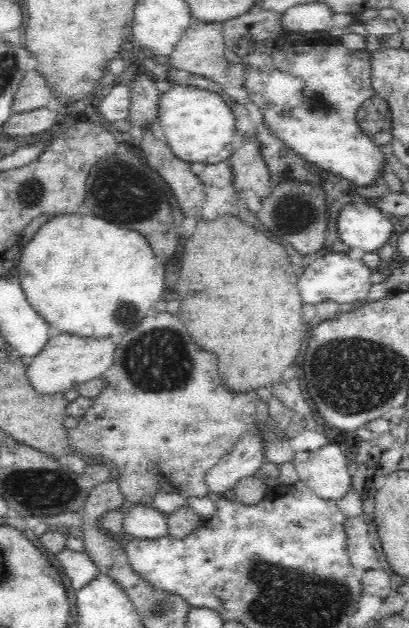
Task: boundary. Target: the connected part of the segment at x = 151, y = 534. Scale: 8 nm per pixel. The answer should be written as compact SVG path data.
M145 503L127 506L122 526L125 538L158 539L169 534L167 514Z

